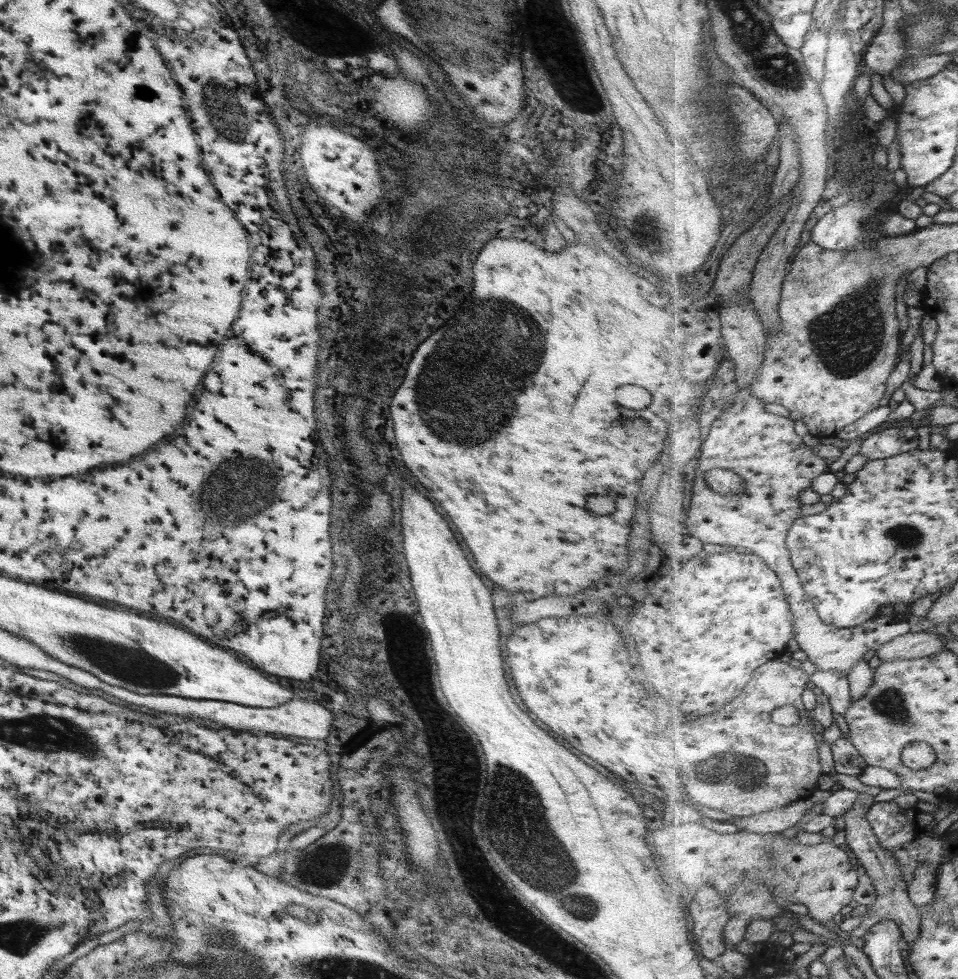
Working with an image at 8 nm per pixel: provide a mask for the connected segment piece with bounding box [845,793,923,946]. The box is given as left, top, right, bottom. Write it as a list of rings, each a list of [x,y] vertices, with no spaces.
[[[860,793],[860,799],[853,805],[852,810],[845,814],[846,841],[856,861],[865,868],[866,874],[872,879],[872,885],[876,890],[876,900],[868,906],[861,926],[857,930],[851,931],[850,934],[857,938],[863,938],[875,924],[879,924],[883,920],[891,920],[901,926],[905,940],[904,945],[910,946],[912,942],[920,939],[923,930],[923,914],[920,908],[913,904],[913,900],[909,896],[908,884],[905,884],[903,880],[898,858],[880,843],[871,828],[871,823],[866,819],[867,811],[876,803],[873,797],[866,793]]]

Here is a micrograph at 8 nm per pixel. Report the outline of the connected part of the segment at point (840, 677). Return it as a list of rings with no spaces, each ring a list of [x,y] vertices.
[[[836,670],[819,671],[810,674],[810,682],[819,687],[829,700],[829,707],[845,718],[849,707],[854,703],[849,690],[847,674]]]

